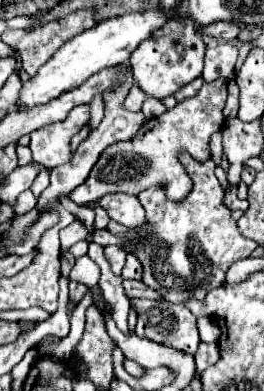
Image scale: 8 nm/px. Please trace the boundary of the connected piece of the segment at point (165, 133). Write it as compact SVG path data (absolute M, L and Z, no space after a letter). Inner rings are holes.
M230 75L228 79L204 83L194 97L184 99L164 115L150 119L136 133L134 139L114 143L108 149L104 149L102 157L90 171L88 179L70 193L70 199L78 205L90 205L96 203L106 193L140 195L150 185L166 185L166 193L172 201L182 199L186 195L186 189L190 189L190 177L182 173L182 165L178 165L178 153L186 149L196 161L210 159L210 149L208 149L210 135L222 129L224 125L222 109L226 105L226 85L232 79L234 75Z

